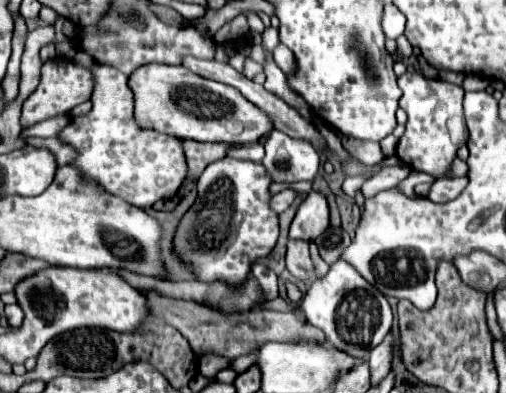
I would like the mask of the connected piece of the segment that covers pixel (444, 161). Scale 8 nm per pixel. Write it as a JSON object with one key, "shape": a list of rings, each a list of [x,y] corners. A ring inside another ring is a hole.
{"shape":[[[405,72],[399,76],[399,88],[403,92],[399,106],[407,112],[405,132],[397,144],[397,156],[409,168],[431,174],[435,180],[447,178],[459,146],[467,142],[467,126],[463,116],[463,88],[445,80],[427,80],[417,72]]]}

